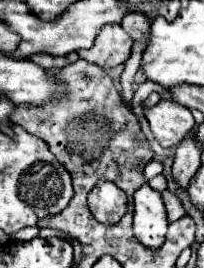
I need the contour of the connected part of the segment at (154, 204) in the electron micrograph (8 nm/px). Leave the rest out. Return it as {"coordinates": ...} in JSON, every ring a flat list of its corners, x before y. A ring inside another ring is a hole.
{"coordinates":[[142,185,134,193,133,231,136,239,152,249,158,249,164,243,164,235,168,229,166,209,160,193]]}

